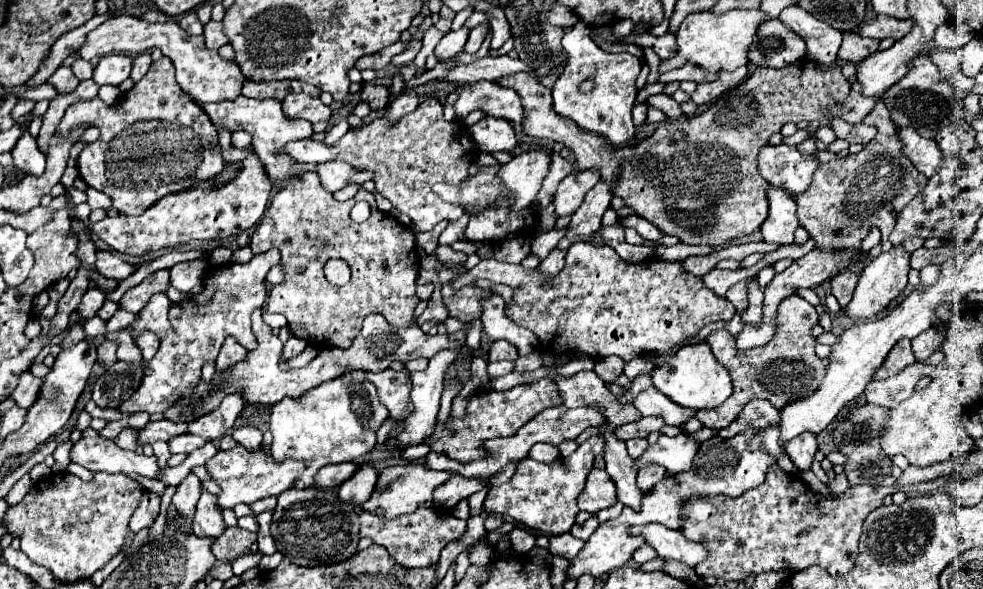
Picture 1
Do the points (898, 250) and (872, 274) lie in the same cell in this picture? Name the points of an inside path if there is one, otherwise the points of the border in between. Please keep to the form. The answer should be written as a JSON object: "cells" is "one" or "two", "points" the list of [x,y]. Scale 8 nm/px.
{"cells":"one","points":[[885,261]]}

